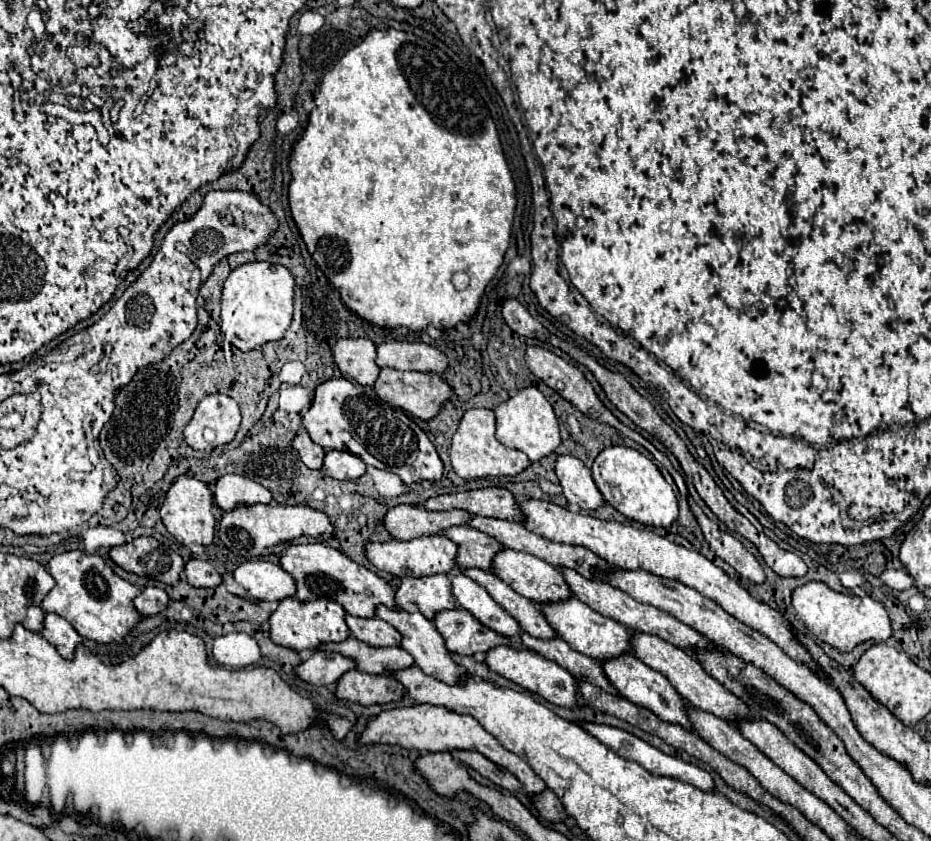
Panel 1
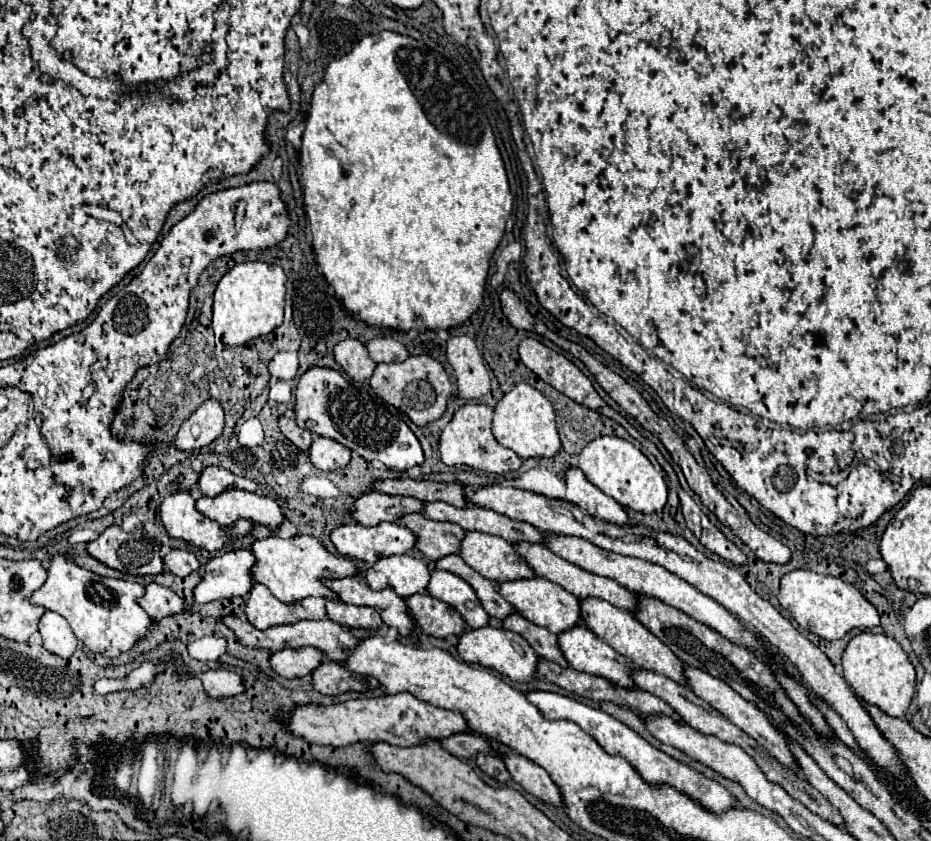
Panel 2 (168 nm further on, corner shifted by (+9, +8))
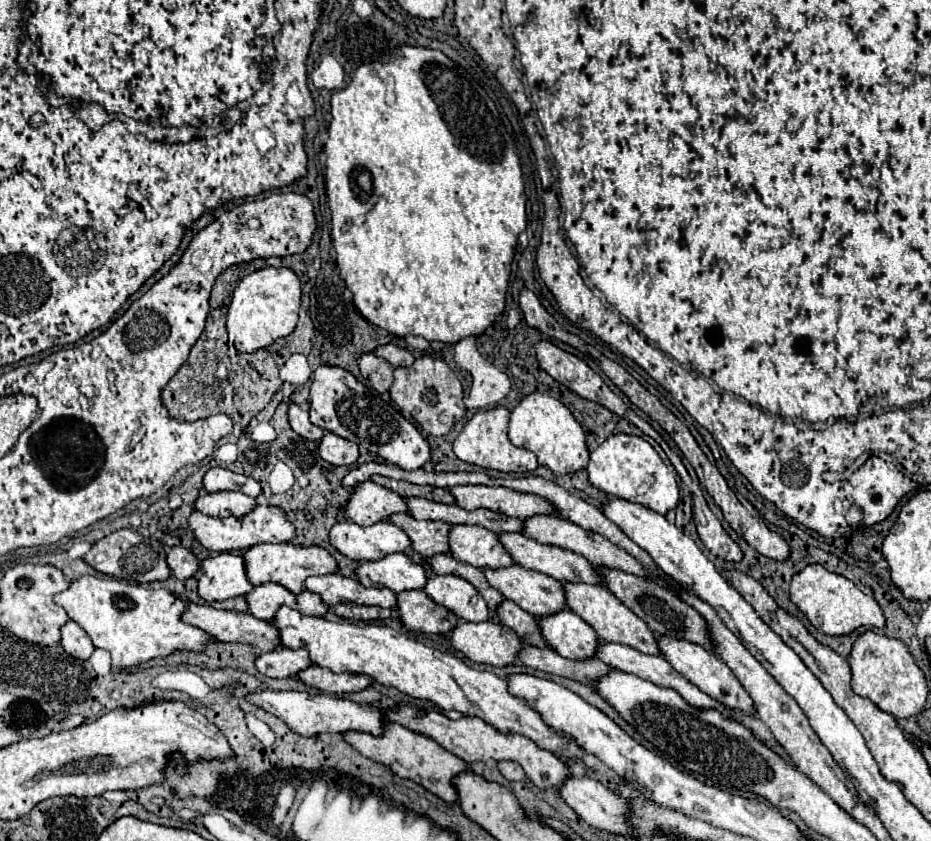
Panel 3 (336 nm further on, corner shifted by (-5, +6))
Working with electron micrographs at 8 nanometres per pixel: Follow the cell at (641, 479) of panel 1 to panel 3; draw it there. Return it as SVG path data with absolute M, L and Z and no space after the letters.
M614 434L606 438L590 454L590 464L586 470L590 482L610 496L642 504L658 514L666 514L668 510L674 510L678 506L676 474L668 470L658 452L640 436Z

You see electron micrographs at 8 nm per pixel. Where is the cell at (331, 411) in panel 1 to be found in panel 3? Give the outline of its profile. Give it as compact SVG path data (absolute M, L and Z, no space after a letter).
M318 366L310 386L310 400L310 422L322 430L356 442L370 454L382 456L402 470L418 470L430 460L430 446L420 430L408 422L392 402L386 402L380 392L358 382L348 370L338 366Z

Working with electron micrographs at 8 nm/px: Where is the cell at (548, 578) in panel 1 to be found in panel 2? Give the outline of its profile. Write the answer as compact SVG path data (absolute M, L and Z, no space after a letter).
M466 532L458 556L476 572L492 582L534 578L532 568L520 558L516 548L500 536L484 532Z

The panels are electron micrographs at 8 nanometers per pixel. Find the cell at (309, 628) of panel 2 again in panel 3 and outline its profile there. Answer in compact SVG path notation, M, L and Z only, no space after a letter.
M178 596L186 608L182 612L182 622L186 624L194 624L196 628L204 630L206 634L218 638L220 642L240 642L240 644L248 644L248 646L256 646L260 652L272 652L276 648L282 646L282 640L278 636L278 628L274 628L274 624L270 622L262 622L256 620L252 614L240 614L240 612L226 612L226 610L216 610L212 606L198 606L190 600L186 600L186 596Z

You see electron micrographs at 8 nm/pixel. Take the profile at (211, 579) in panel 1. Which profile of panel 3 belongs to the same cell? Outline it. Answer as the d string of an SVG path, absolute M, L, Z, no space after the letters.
M174 546L174 548L170 548L170 552L168 552L168 566L170 566L172 574L174 574L178 580L186 580L186 578L196 576L198 564L200 564L198 558L196 558L190 550L186 550L186 548L182 548L182 546Z

